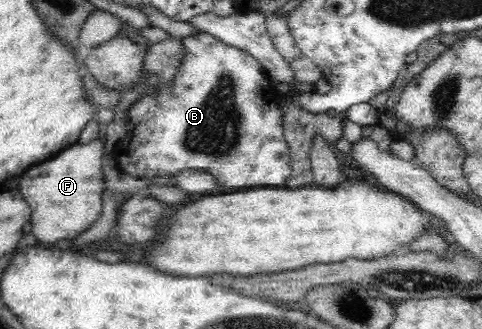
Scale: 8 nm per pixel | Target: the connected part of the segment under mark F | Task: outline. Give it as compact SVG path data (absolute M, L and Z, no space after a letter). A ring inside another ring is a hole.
M102 137L96 138L88 143L76 143L22 175L20 193L30 208L31 234L41 246L52 247L54 241L74 239L100 217L103 192L107 191L103 155Z

